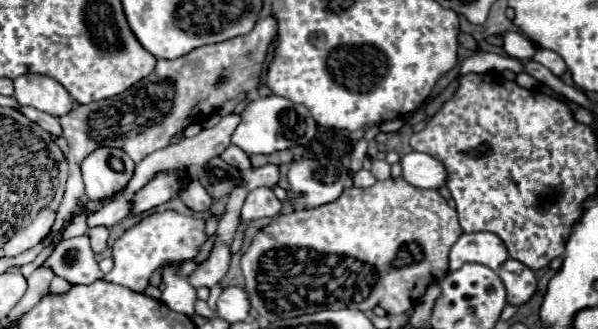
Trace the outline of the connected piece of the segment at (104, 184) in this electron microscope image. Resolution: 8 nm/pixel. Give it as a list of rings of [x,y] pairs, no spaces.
[[[101,146],[93,150],[81,164],[85,192],[89,200],[117,196],[133,176],[135,162],[121,148]]]

